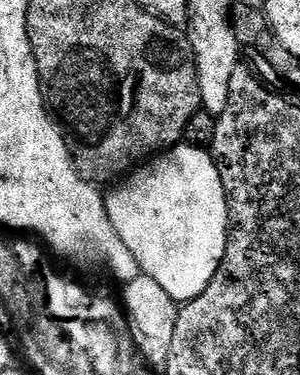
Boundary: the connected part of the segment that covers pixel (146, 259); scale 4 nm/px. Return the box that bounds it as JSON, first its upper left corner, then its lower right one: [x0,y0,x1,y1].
[104,144,229,304]

